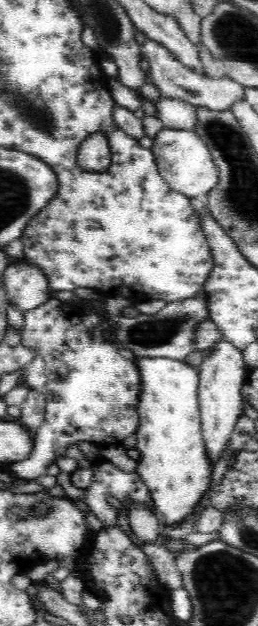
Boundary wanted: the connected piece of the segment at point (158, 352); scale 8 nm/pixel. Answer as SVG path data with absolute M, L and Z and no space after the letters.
M200 295L168 303L156 314L146 315L139 312L138 316L132 318L124 316L121 312L124 304L122 299L105 298L105 301L105 309L109 314L109 318L117 326L115 344L118 347L128 348L137 357L183 360L190 352L195 350L193 340L199 322L209 319L206 301Z

